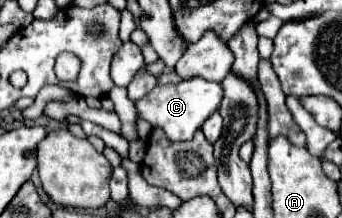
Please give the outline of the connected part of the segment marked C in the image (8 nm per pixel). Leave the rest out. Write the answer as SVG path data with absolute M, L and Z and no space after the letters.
M202 78L182 80L180 84L160 86L156 84L152 92L148 92L144 98L136 100L136 110L142 120L146 120L152 128L162 128L168 140L172 142L184 142L194 136L194 132L204 124L204 120L218 110L222 100L222 88L218 82L208 82Z

